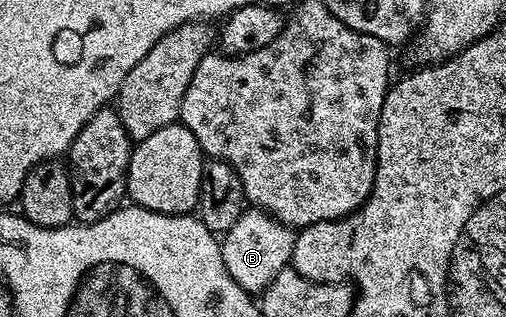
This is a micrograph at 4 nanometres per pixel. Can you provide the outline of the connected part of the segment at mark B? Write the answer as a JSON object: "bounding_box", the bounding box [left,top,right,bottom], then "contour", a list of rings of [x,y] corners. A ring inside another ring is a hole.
{"bounding_box":[221,207,296,295],"contour":[[[254,207],[244,208],[242,215],[221,237],[221,255],[229,275],[246,293],[258,295],[281,270],[288,268],[291,248],[296,230],[290,225],[281,225],[270,213]]]}

